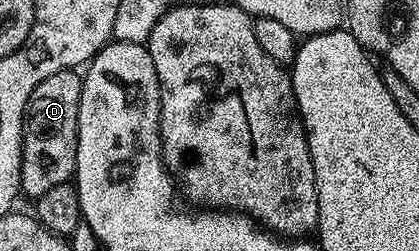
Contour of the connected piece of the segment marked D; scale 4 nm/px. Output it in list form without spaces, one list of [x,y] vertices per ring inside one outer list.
[[[78,70],[53,73],[53,77],[45,77],[27,102],[27,111],[23,114],[23,160],[21,161],[21,177],[19,190],[31,201],[41,198],[49,189],[62,183],[71,183],[75,174],[77,161],[77,113],[81,105],[81,89],[83,80]]]

